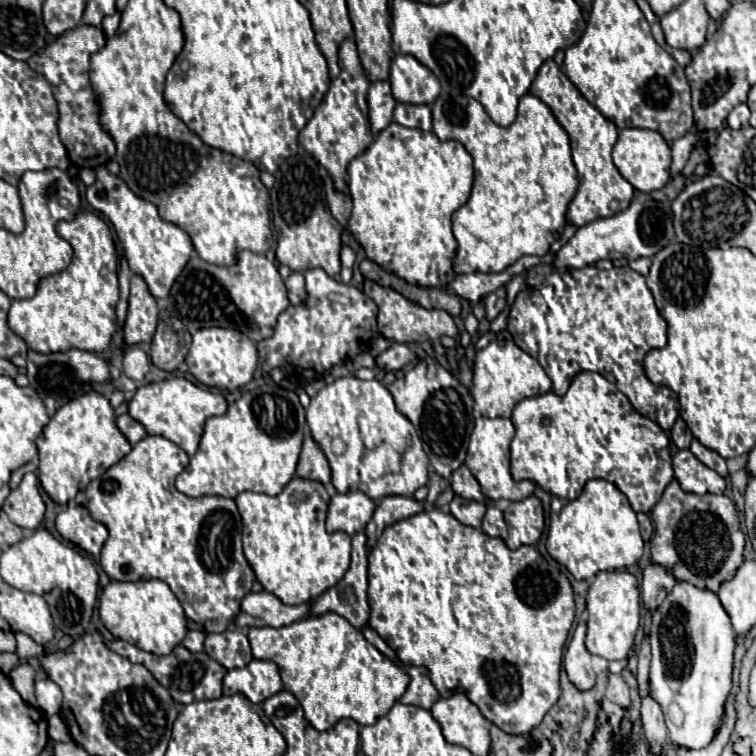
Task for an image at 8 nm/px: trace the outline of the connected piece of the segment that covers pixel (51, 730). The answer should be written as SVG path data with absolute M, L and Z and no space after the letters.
M58 714L52 716L52 718L48 718L48 734L56 742L70 742L72 740L72 736L70 736L64 720Z

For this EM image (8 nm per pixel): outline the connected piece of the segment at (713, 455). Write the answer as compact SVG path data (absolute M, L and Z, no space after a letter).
M696 438L692 440L690 450L694 452L694 456L698 456L698 460L702 460L708 468L714 468L720 476L726 476L726 474L728 474L728 470L726 470L726 460L724 460L718 452L714 452L714 450L710 450L710 448L706 448L706 446L702 446Z

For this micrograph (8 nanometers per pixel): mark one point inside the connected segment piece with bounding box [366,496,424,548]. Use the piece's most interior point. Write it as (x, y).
(391, 509)

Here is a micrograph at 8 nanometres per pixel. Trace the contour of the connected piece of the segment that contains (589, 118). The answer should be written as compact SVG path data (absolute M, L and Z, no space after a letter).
M550 58L546 60L532 86L530 94L538 96L556 116L556 120L564 126L564 130L570 136L570 146L572 146L572 158L578 168L578 192L574 200L568 206L568 220L576 226L584 226L596 218L604 216L614 216L622 210L628 208L634 196L634 188L628 180L622 178L622 174L616 170L612 162L612 148L618 140L618 128L612 120L604 118L580 92L578 88L568 80L568 76L558 68L558 64Z

